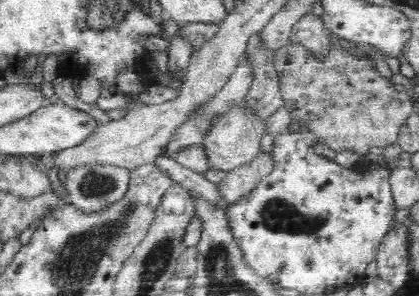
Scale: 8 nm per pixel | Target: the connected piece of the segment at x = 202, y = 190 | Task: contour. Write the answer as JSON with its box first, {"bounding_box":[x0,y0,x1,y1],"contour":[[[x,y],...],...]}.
{"bounding_box":[155,156,230,212],"contour":[[[159,156],[155,159],[155,162],[163,170],[171,174],[171,178],[173,178],[175,184],[183,184],[185,188],[189,188],[193,192],[196,198],[202,198],[207,203],[211,203],[211,205],[229,212],[230,204],[224,199],[219,186],[217,186],[217,183],[206,179],[204,174],[179,165],[174,158],[169,159],[168,157]]]}

